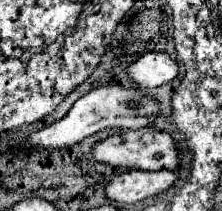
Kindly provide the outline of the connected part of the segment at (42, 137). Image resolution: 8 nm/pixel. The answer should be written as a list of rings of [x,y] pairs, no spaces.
[[[99,86],[93,88],[89,94],[79,98],[69,114],[61,118],[59,122],[35,132],[31,138],[23,142],[23,148],[65,148],[81,142],[87,136],[93,136],[105,128],[119,128],[119,130],[139,130],[143,126],[149,126],[153,118],[159,116],[159,102],[155,96],[147,96],[139,88],[125,88],[125,86]]]

